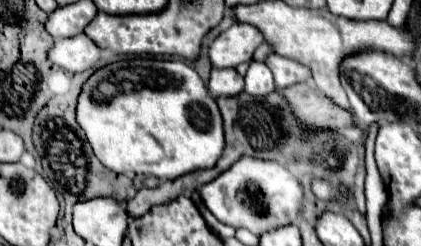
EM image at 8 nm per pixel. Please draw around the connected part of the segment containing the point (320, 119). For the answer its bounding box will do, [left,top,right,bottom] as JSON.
[282,83,354,129]

